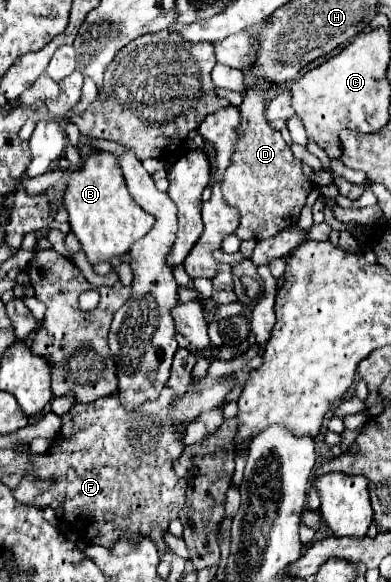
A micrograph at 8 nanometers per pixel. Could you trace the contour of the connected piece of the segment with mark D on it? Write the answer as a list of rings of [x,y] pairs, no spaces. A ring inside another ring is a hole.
[[[261,84],[247,88],[243,104],[239,106],[243,118],[243,142],[231,158],[231,166],[223,178],[223,198],[241,212],[241,224],[237,236],[241,240],[265,240],[273,238],[281,230],[295,226],[305,206],[305,198],[311,192],[311,182],[301,172],[301,160],[297,160],[285,144],[281,132],[273,130],[265,118],[267,92]]]

